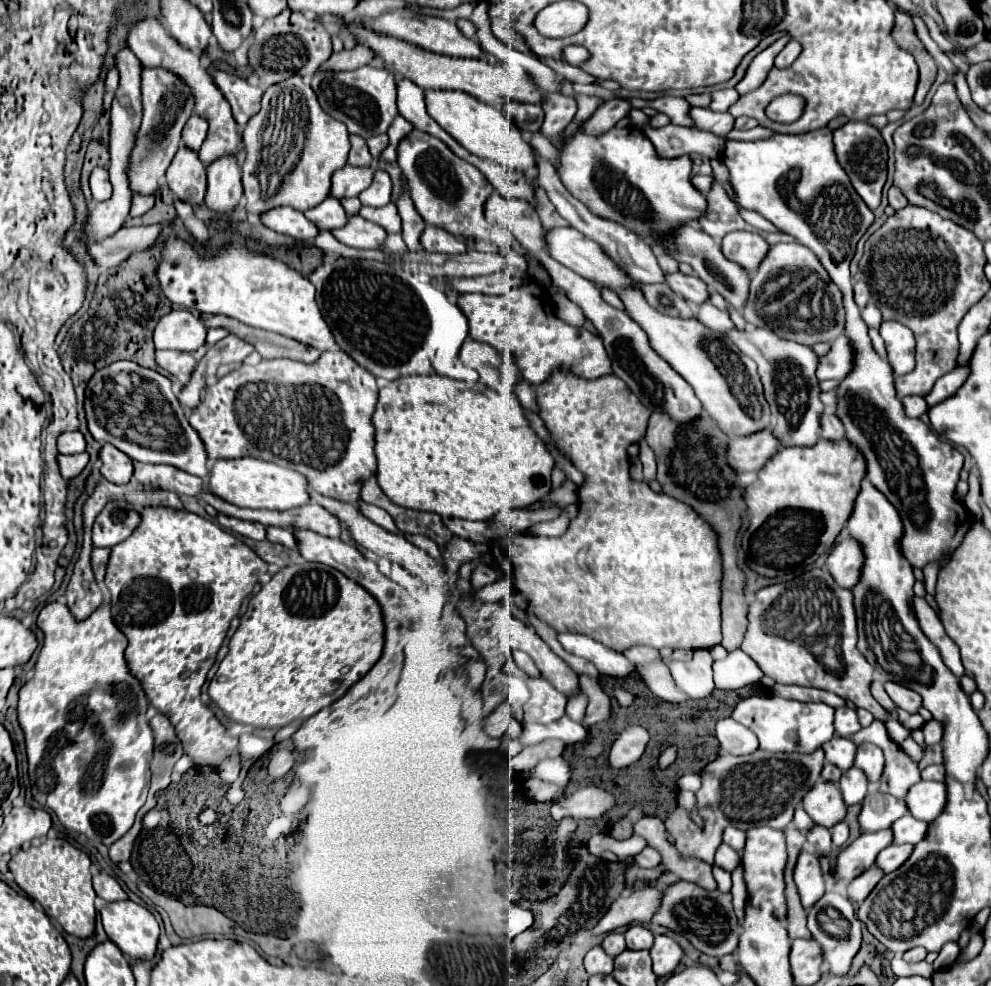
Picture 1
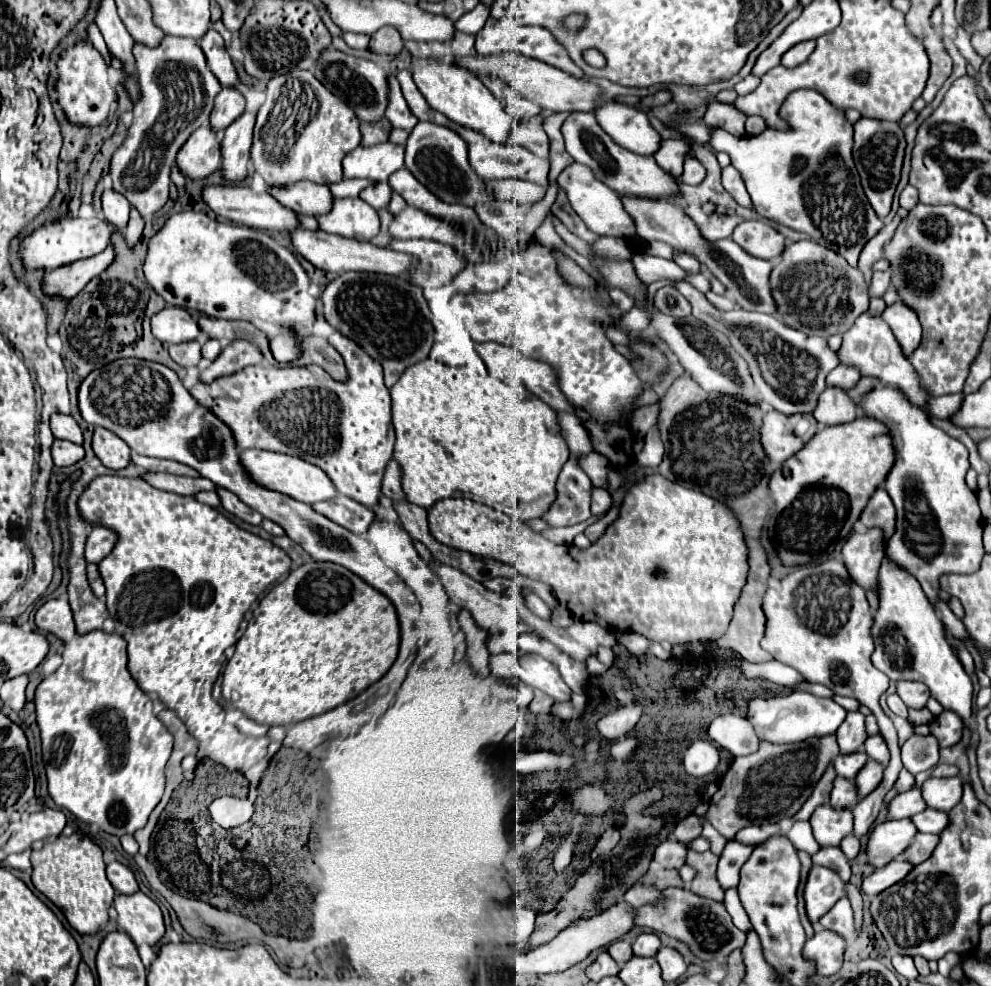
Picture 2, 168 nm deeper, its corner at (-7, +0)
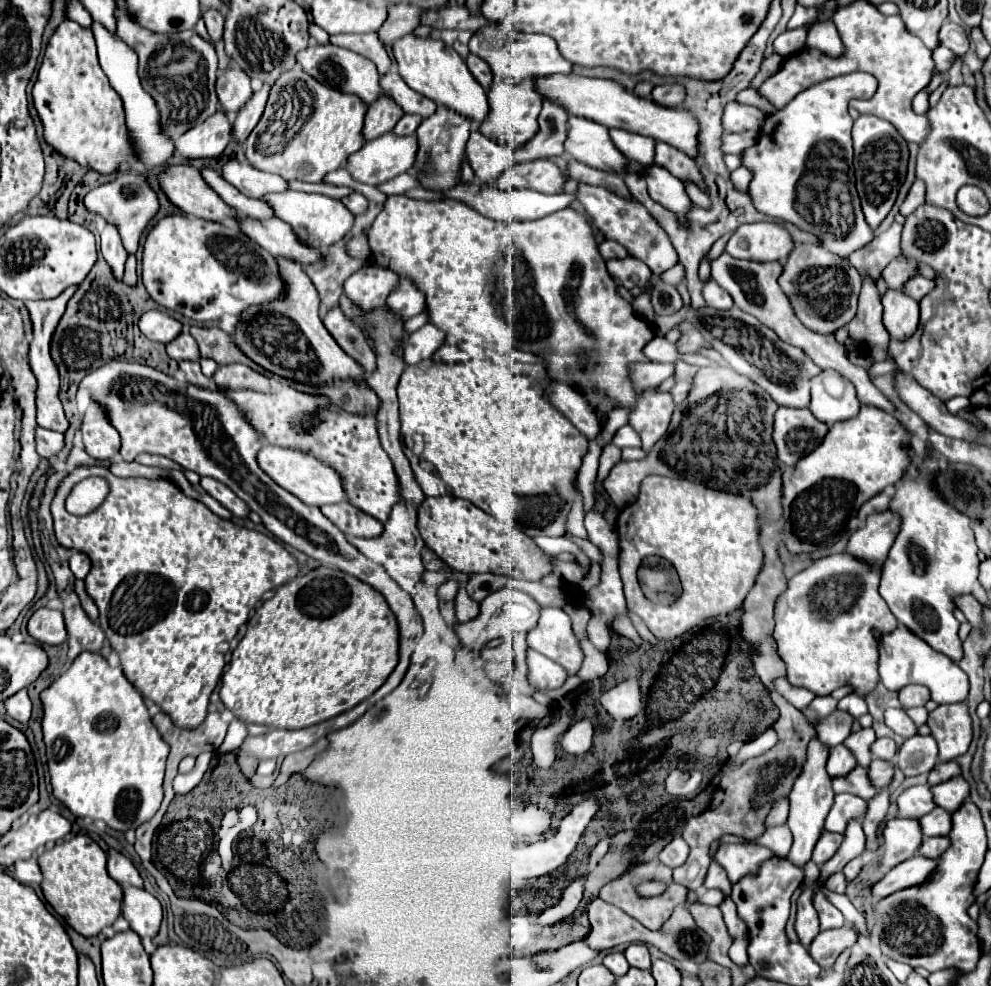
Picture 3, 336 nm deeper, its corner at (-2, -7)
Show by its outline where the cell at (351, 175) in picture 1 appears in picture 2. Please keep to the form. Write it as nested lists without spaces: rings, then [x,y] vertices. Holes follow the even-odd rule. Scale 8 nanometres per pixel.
[[[392,141],[372,147],[356,147],[342,159],[344,177],[388,181],[392,173],[404,167],[404,145]]]

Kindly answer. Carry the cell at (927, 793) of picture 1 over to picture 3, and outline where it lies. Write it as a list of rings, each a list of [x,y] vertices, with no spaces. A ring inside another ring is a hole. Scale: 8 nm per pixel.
[[[957,776],[943,784],[931,786],[931,794],[933,794],[933,802],[939,808],[943,808],[947,812],[955,812],[961,806],[961,802],[967,798],[969,784],[961,776]]]

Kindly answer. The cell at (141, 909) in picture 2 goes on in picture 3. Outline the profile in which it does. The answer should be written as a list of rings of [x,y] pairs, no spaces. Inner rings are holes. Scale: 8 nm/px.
[[[127,886],[123,888],[121,916],[141,938],[155,938],[161,924],[161,904],[153,894],[145,892],[143,888]]]

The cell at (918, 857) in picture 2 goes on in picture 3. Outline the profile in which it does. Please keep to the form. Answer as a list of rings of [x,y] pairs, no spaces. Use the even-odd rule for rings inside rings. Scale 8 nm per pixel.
[[[943,836],[943,838],[923,838],[923,844],[919,848],[919,854],[923,858],[937,860],[947,848],[949,848],[949,838],[947,836]]]

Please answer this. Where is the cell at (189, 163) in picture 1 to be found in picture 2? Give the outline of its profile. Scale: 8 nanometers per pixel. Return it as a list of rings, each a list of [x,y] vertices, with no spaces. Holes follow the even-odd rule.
[[[210,125],[198,127],[176,157],[178,167],[188,179],[204,179],[220,167],[220,141]]]

